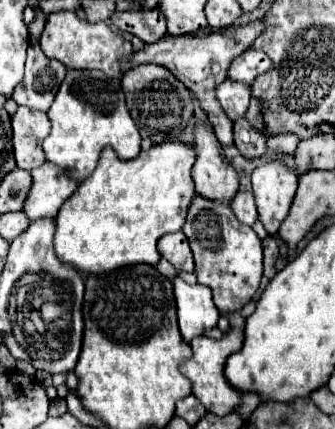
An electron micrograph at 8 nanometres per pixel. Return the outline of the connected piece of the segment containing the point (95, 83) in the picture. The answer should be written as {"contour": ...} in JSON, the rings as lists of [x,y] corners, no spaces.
{"contour":[[[67,71],[49,109],[49,119],[51,133],[43,141],[47,161],[65,169],[75,181],[83,181],[93,173],[105,145],[111,145],[123,161],[137,157],[141,151],[141,135],[125,105],[119,79],[109,79],[101,71]]]}

